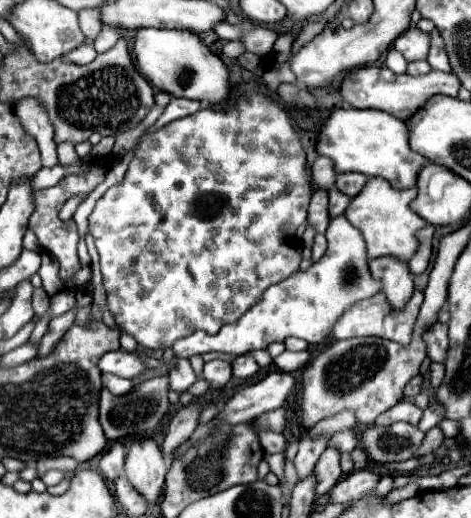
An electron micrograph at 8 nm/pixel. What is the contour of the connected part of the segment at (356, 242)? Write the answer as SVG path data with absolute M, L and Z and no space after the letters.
M345 214L331 220L327 240L329 248L325 256L317 264L311 264L307 272L295 272L283 282L267 288L259 302L255 302L237 322L225 324L215 336L209 336L205 330L195 330L193 334L177 340L172 347L175 356L191 358L195 354L209 352L241 356L251 350L263 350L271 342L283 342L287 336L307 340L309 344L319 344L329 338L335 320L355 302L377 294L379 286L367 268L363 236L355 226L351 226L351 222L347 222Z

